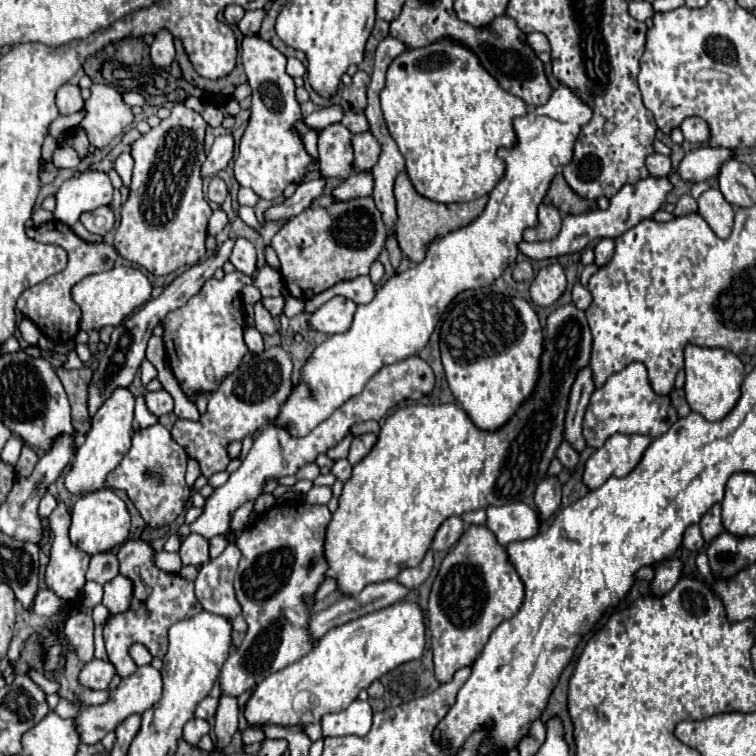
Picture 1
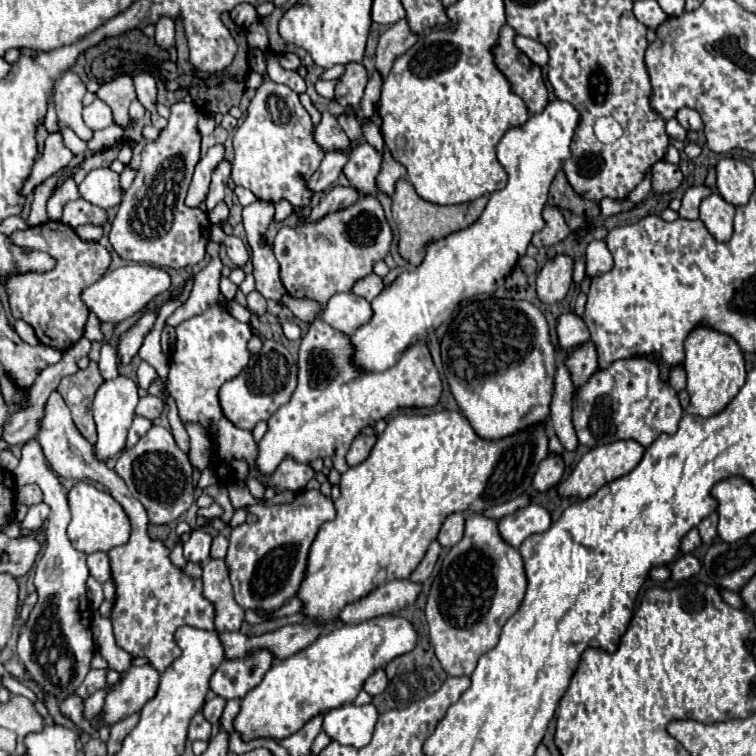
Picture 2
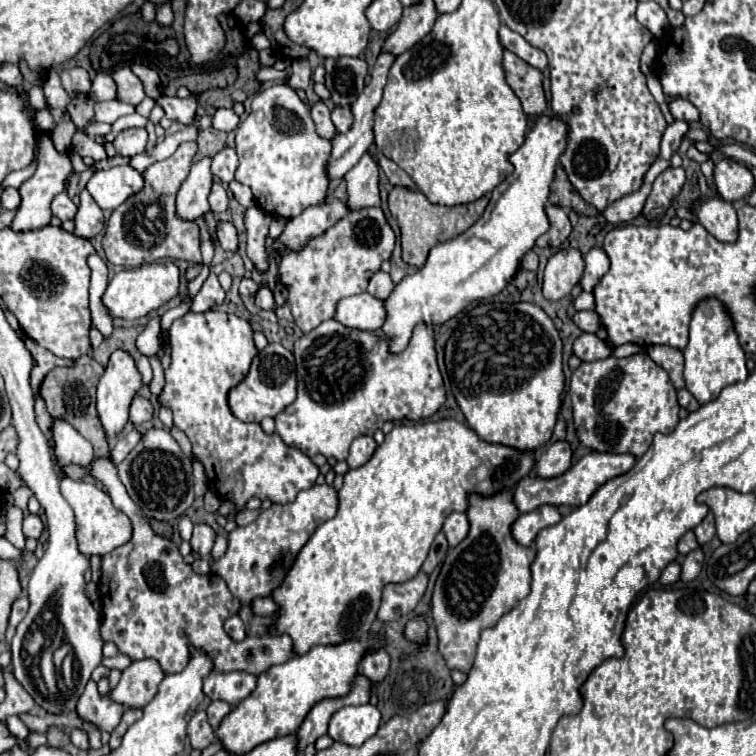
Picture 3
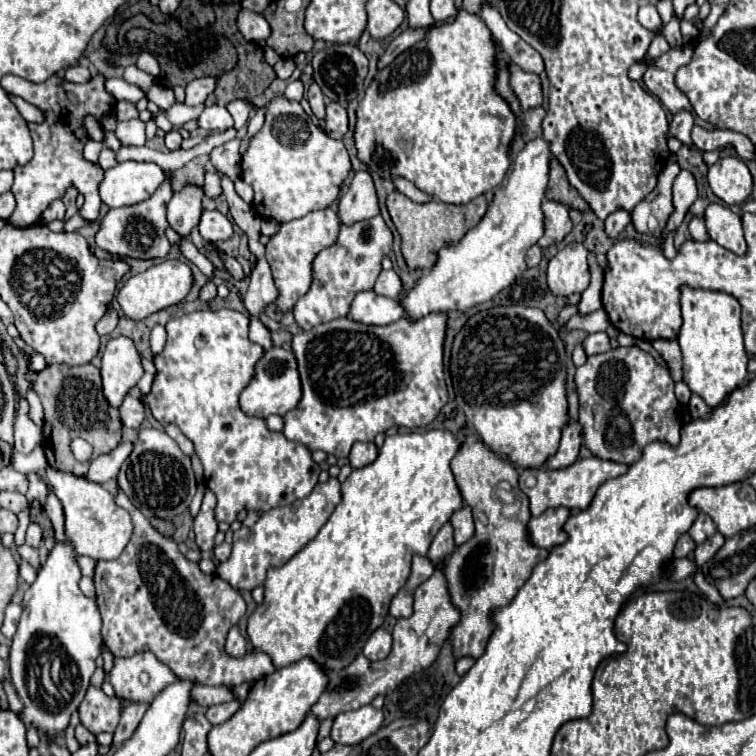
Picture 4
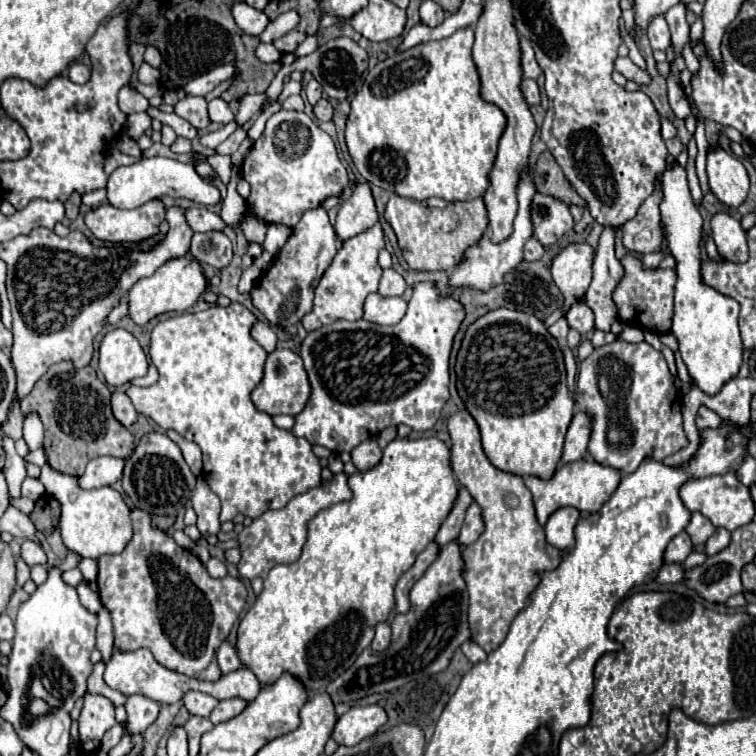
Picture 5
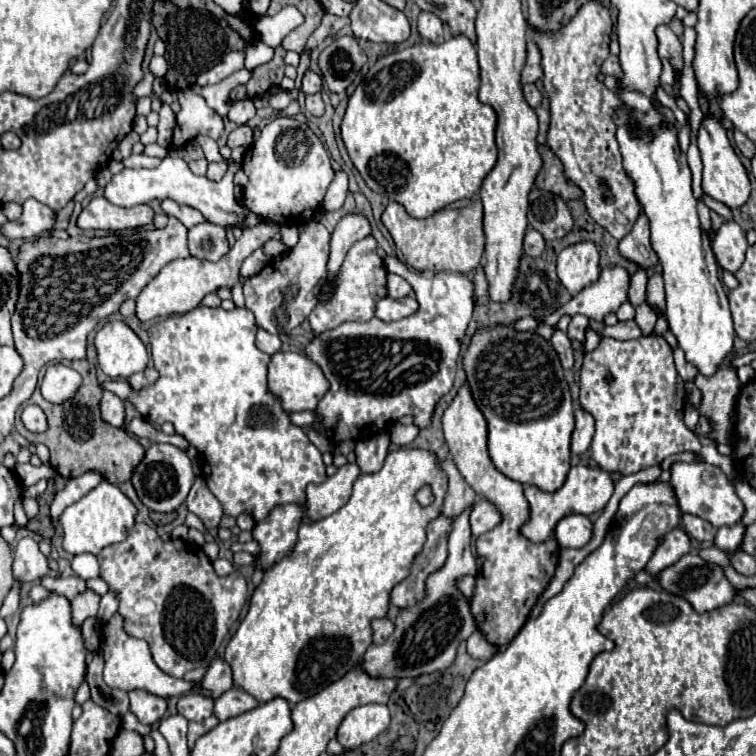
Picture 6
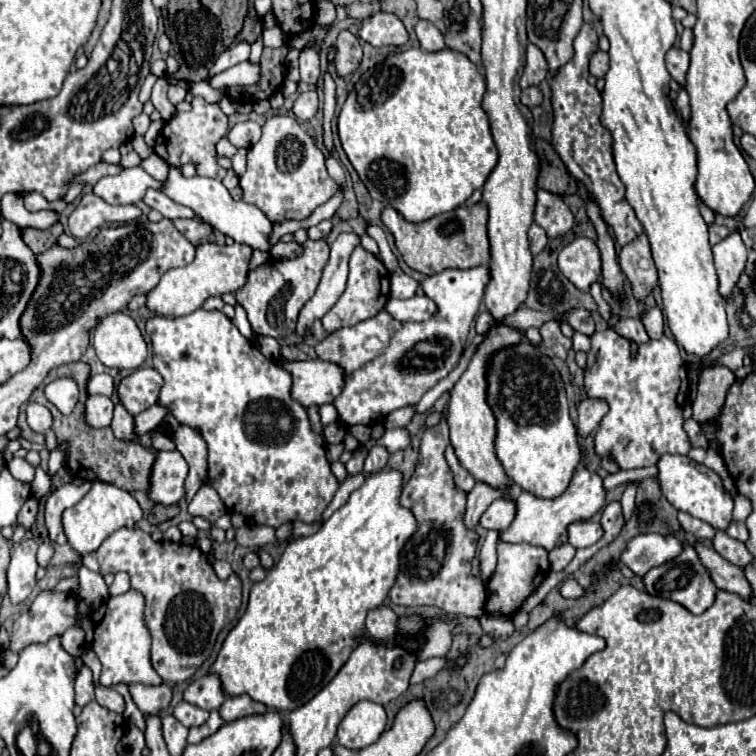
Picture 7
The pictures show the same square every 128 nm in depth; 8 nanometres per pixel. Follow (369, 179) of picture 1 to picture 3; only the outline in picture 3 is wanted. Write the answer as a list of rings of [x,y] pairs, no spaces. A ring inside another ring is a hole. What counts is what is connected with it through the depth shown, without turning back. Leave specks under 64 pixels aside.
[[[332,200],[324,202],[320,206],[306,208],[300,216],[288,220],[284,232],[278,236],[274,248],[284,252],[284,248],[300,248],[308,236],[320,236],[320,232],[326,232],[336,220],[344,218],[348,214],[348,206],[344,200]]]

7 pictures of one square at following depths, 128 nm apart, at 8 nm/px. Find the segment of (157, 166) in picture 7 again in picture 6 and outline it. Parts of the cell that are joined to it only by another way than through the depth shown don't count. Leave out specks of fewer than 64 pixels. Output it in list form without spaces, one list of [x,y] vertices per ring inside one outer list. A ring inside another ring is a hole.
[[[132,154],[132,156],[124,158],[122,164],[126,168],[156,168],[156,164],[160,164],[160,158],[152,158],[146,154]]]

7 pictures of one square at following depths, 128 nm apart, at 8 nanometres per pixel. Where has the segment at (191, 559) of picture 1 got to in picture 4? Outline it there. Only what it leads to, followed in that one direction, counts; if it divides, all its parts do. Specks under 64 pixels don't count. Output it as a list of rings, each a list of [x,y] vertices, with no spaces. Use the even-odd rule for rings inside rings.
[[[206,488],[202,510],[194,520],[196,544],[202,552],[208,552],[214,548],[214,536],[218,532],[218,522],[214,520],[214,506],[216,506],[216,496],[212,494],[212,490]]]

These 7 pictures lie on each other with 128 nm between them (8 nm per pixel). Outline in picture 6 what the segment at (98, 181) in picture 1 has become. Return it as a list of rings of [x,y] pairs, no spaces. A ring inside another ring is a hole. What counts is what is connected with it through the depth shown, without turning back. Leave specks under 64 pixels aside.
[[[166,156],[166,158],[162,158],[162,162],[156,168],[138,168],[138,170],[136,168],[124,168],[124,170],[120,170],[118,174],[112,176],[110,184],[104,190],[104,196],[112,204],[122,206],[122,208],[132,208],[132,206],[138,206],[138,204],[146,204],[146,202],[156,200],[156,198],[158,200],[170,198],[178,204],[186,204],[186,206],[192,206],[192,208],[200,210],[214,224],[232,228],[232,226],[242,226],[244,216],[250,212],[246,206],[240,206],[234,198],[232,178],[234,178],[236,170],[238,170],[238,164],[232,162],[228,166],[226,176],[220,182],[212,182],[206,176],[196,176],[182,158]]]

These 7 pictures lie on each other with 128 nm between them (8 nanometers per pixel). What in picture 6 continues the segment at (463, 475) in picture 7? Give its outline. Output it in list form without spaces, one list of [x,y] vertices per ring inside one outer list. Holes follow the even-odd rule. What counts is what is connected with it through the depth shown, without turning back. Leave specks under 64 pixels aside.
[[[444,460],[442,462],[442,468],[448,474],[448,492],[446,492],[446,500],[444,500],[442,514],[456,518],[468,506],[474,504],[476,492],[472,492],[472,488],[468,488],[466,480],[460,476],[460,472],[458,472],[456,464],[452,464],[452,460]]]

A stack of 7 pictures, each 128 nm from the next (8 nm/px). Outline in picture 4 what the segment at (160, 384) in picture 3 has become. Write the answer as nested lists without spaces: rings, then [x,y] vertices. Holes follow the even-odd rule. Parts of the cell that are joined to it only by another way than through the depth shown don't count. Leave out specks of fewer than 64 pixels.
[[[156,324],[150,332],[150,350],[154,352],[154,356],[162,352],[164,344],[166,344],[166,330],[162,324]]]

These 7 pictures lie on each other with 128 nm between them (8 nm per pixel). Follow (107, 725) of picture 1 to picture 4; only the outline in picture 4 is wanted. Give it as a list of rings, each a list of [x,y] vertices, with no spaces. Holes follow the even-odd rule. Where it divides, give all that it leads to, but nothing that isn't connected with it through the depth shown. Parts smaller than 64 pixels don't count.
[[[142,652],[130,658],[114,658],[114,668],[110,672],[110,684],[116,690],[116,696],[126,700],[126,702],[146,702],[152,700],[152,696],[156,696],[156,692],[160,692],[160,688],[164,688],[164,684],[172,684],[172,680],[178,680],[176,674],[162,664],[152,652]]]

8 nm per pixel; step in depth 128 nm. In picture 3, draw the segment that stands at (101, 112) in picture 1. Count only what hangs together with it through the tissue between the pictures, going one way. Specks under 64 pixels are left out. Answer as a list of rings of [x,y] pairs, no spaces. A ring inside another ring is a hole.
[[[120,68],[112,72],[112,78],[116,82],[116,100],[126,104],[140,104],[146,98],[142,82],[130,68]]]

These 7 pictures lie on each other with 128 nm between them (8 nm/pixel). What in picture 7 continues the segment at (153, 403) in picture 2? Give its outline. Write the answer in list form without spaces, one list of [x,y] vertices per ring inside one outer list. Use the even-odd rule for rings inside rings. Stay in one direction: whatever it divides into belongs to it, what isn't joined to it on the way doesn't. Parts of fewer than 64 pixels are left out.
[[[88,396],[86,402],[86,420],[94,428],[110,426],[114,414],[114,402],[108,396]]]

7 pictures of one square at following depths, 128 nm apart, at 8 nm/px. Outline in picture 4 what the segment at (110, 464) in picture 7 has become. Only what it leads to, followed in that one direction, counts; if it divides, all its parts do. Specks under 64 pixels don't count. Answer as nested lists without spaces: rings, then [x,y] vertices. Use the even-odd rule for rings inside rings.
[[[50,364],[46,370],[38,374],[32,388],[38,392],[42,406],[44,406],[44,452],[46,460],[52,468],[70,472],[76,476],[88,474],[88,462],[78,462],[72,456],[70,440],[84,438],[92,444],[94,452],[92,458],[110,452],[122,440],[122,424],[118,410],[112,408],[102,394],[102,380],[100,370],[92,364],[82,366],[68,366],[68,364]]]

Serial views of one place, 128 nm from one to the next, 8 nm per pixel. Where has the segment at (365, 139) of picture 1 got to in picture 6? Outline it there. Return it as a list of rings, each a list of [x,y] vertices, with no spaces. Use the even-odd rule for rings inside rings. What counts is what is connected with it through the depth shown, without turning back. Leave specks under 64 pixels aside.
[[[352,212],[352,214],[344,214],[340,218],[340,222],[336,224],[334,232],[332,232],[332,242],[330,242],[330,260],[328,260],[328,278],[336,276],[340,264],[344,262],[344,256],[348,252],[348,248],[362,240],[364,236],[370,234],[370,222],[364,214]]]

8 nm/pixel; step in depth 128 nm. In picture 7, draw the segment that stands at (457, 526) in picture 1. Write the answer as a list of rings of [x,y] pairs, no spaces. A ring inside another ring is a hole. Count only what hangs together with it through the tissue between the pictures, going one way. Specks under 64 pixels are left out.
[[[498,498],[494,500],[488,510],[480,516],[480,526],[486,530],[498,530],[502,532],[504,528],[508,528],[508,524],[512,522],[512,516],[516,514],[516,504],[514,500],[504,500]]]

